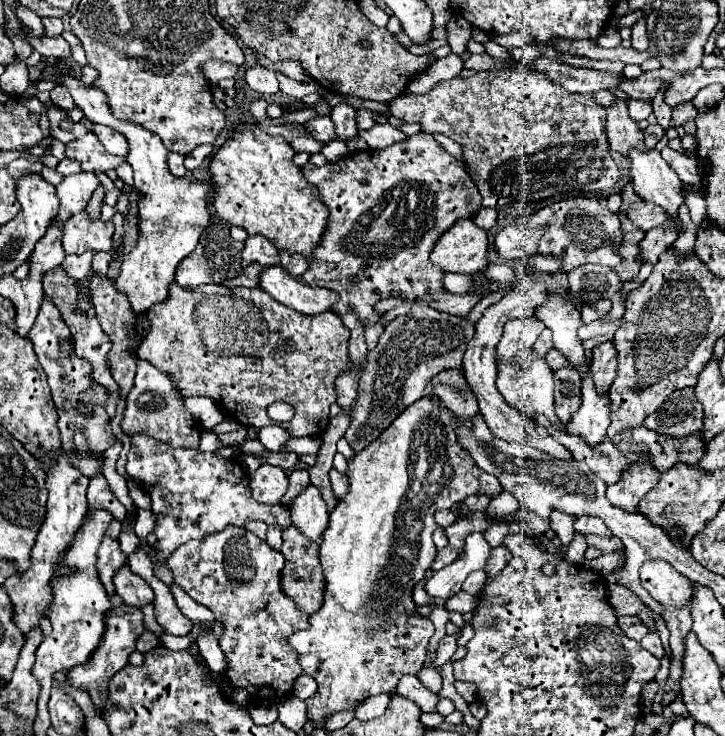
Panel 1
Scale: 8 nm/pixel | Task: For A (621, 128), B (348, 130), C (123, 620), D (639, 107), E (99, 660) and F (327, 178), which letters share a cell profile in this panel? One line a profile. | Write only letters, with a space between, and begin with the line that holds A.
A
B
C E
D
F

